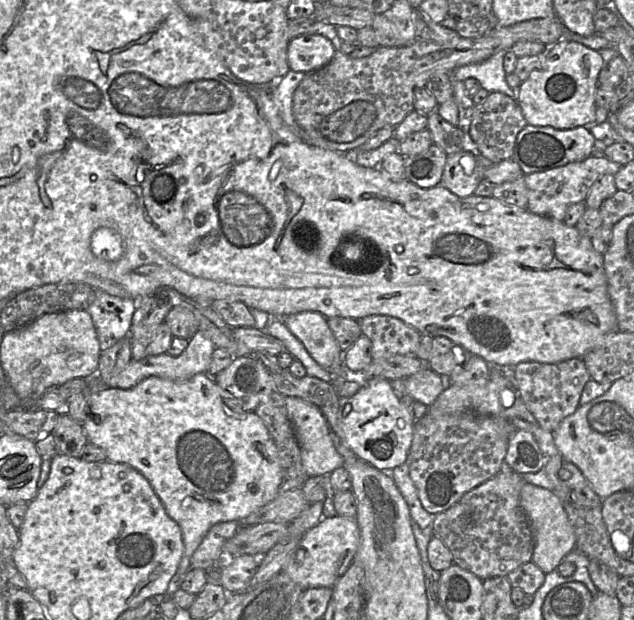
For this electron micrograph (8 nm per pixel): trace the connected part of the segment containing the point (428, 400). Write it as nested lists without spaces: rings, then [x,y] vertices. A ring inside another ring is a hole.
[[[429,367],[409,376],[403,382],[403,393],[428,407],[437,399],[446,386],[446,379]]]

